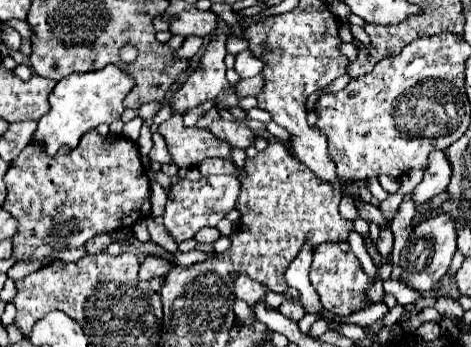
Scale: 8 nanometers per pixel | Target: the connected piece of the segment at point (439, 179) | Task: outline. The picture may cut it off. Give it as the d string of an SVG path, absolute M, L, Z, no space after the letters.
M434 150L430 154L430 164L424 170L424 180L412 190L414 206L422 206L422 204L430 202L436 194L444 192L450 182L450 174L452 174L452 168L450 168L444 152Z

